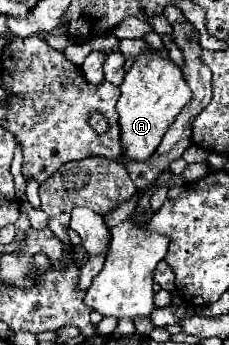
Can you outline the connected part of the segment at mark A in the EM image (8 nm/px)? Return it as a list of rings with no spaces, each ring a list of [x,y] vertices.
[[[147,46],[145,54],[139,54],[131,64],[119,90],[121,96],[117,100],[117,112],[123,152],[131,160],[147,160],[147,156],[151,156],[159,146],[167,128],[175,122],[177,114],[185,108],[187,100],[191,100],[191,88],[187,86],[183,70],[167,56],[165,50],[153,50]]]

